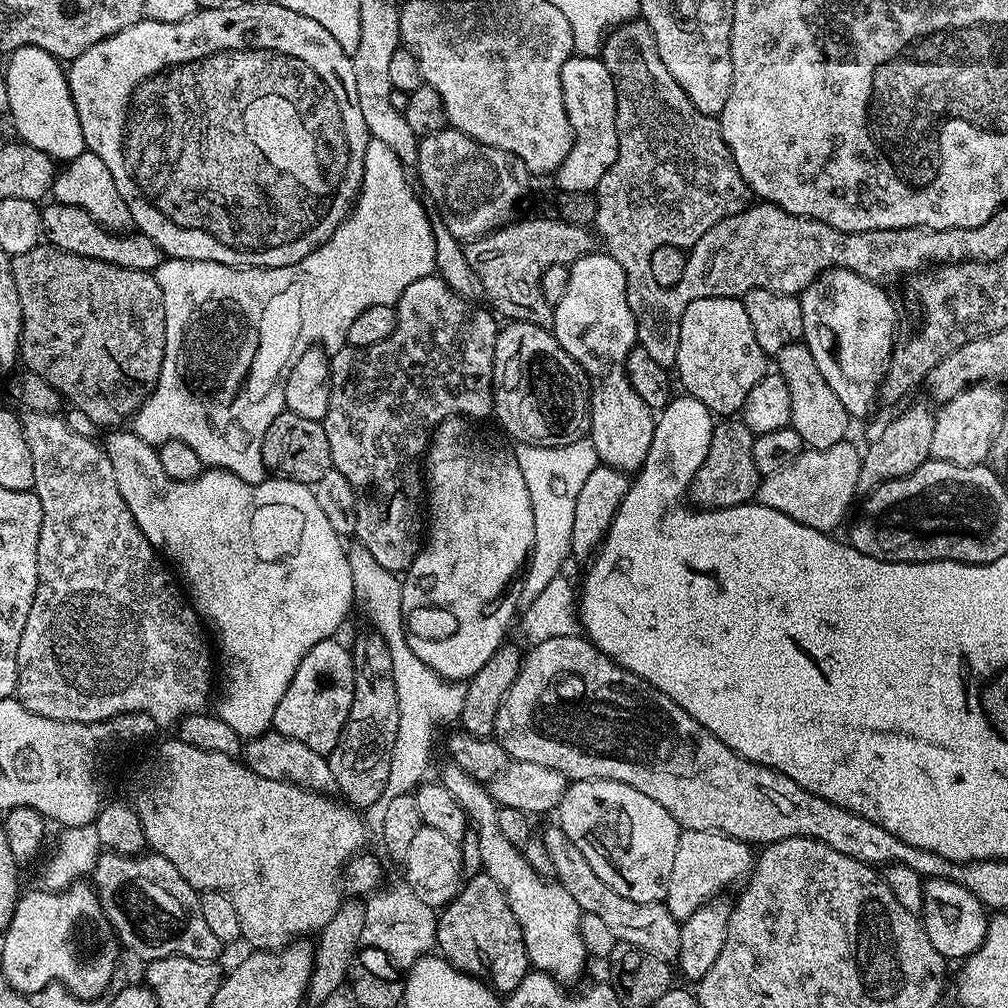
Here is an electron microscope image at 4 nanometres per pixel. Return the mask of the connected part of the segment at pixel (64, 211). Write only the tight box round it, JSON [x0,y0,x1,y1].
[39,202,161,272]

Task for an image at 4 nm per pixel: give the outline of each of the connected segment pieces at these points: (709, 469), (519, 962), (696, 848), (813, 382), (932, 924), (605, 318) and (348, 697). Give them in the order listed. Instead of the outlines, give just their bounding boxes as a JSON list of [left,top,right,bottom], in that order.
[[688,418,762,509],[436,870,530,994],[663,828,754,922],[775,342,850,450],[922,879,989,962],[550,250,656,474],[272,638,354,754]]

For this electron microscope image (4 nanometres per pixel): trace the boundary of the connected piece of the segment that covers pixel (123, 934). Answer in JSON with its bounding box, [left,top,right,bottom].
[90,850,226,962]

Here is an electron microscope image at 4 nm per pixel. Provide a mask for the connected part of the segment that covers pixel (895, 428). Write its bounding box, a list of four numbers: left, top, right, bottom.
[857,402,936,494]

